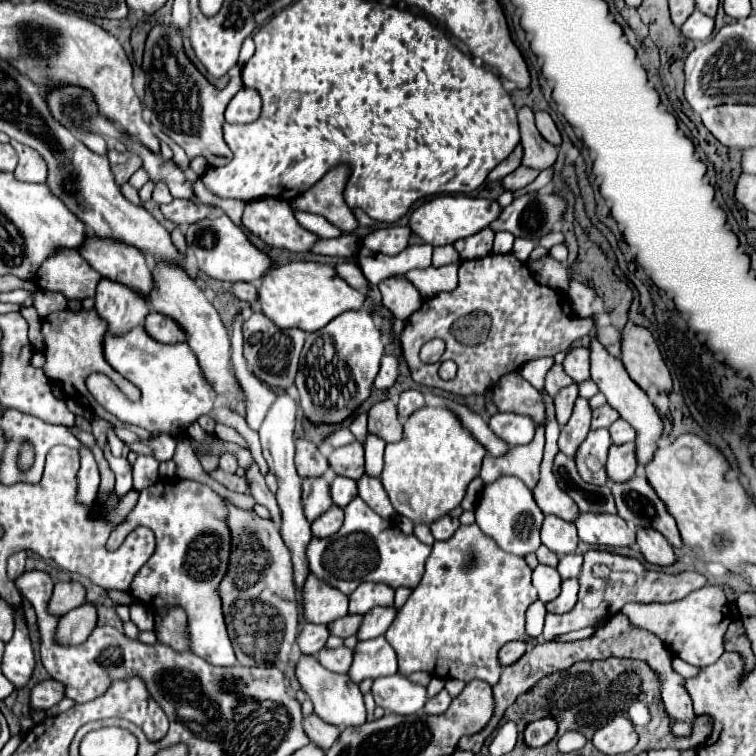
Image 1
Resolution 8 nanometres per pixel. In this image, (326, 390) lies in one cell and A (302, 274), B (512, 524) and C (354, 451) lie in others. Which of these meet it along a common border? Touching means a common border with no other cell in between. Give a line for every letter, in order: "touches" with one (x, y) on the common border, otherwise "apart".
A: touches (335, 319)
B: apart
C: apart

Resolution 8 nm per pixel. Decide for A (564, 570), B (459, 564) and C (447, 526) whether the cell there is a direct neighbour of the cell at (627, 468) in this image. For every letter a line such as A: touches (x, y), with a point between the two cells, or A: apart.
A: apart
B: apart
C: apart

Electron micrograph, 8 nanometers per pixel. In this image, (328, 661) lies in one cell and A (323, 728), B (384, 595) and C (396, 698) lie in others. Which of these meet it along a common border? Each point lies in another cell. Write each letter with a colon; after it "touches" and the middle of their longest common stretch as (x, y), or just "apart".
A: apart
B: apart
C: apart

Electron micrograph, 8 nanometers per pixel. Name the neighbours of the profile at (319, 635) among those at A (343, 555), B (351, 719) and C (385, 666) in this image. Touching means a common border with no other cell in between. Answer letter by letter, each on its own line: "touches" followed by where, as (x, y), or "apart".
A: apart
B: touches (309, 655)
C: apart

